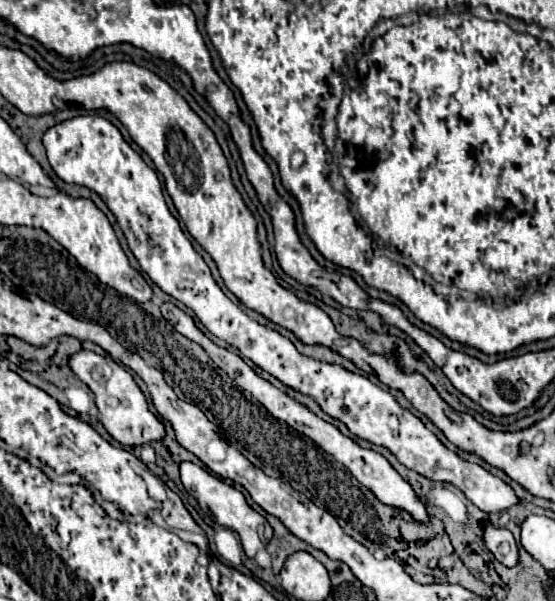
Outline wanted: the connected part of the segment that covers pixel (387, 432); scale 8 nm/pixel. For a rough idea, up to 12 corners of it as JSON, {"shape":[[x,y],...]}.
{"shape":[[105,118],[43,136],[97,192],[143,272],[351,434],[493,514],[509,484],[447,450],[386,390],[297,352],[215,284],[161,182]]}

